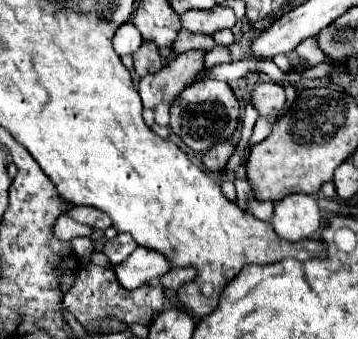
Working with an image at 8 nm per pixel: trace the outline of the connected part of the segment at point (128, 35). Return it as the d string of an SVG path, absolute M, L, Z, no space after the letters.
M127 22L123 24L117 32L115 32L115 38L113 38L113 46L115 46L115 52L119 56L125 56L125 54L135 54L143 44L143 38L139 34L139 30Z

